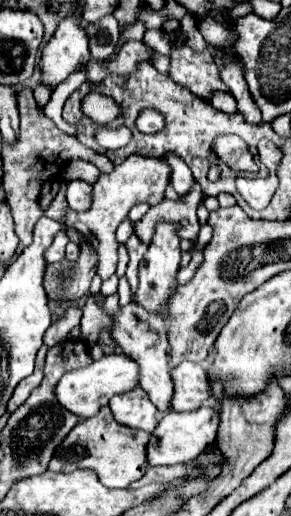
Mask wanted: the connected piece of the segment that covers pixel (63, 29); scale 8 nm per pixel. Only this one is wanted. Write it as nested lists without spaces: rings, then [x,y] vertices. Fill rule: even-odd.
[[[68,16],[68,20],[60,22],[52,40],[42,48],[40,82],[48,88],[56,88],[90,58],[88,38],[80,28],[80,16]]]

